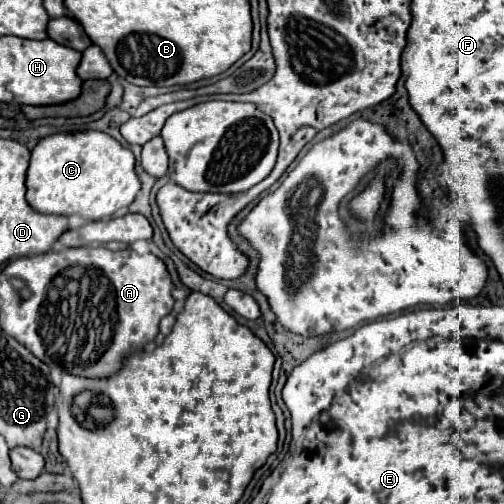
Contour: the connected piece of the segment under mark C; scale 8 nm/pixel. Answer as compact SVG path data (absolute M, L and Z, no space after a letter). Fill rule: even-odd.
M84 129L77 132L57 133L42 138L30 158L30 168L26 174L26 200L40 214L78 214L84 220L104 220L114 216L120 208L128 208L136 194L140 192L140 180L134 172L134 154L104 132Z

